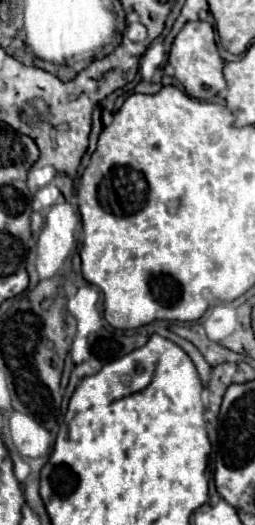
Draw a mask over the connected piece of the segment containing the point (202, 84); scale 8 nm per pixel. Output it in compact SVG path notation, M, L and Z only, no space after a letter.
M186 22L184 28L178 32L178 36L172 42L172 50L168 56L168 62L176 70L178 82L184 86L186 94L198 100L210 100L216 94L220 94L226 88L226 80L222 76L224 62L218 54L216 40L214 40L214 28L208 22Z

